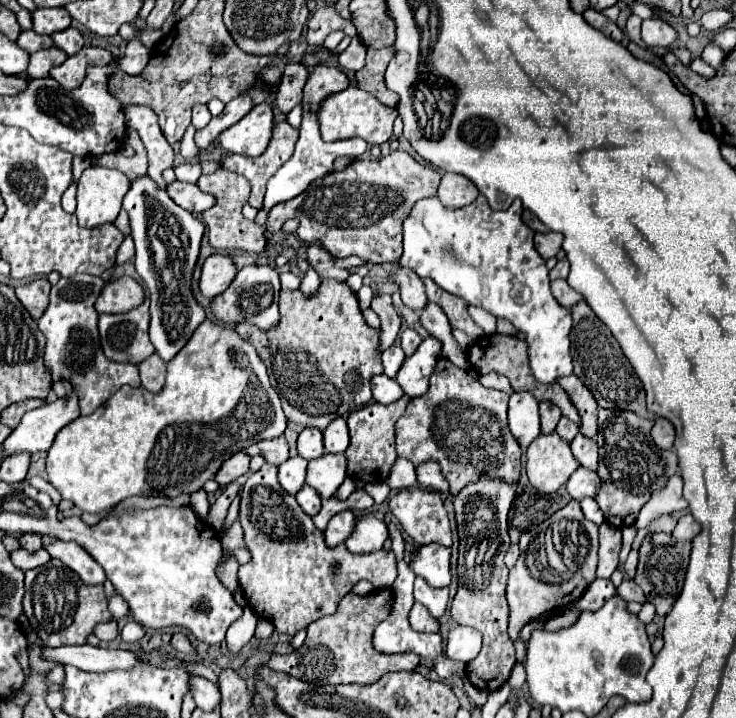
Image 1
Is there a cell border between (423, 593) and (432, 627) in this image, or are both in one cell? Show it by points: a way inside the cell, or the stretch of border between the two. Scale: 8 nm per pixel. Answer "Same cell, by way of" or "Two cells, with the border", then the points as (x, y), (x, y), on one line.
Two cells, with the border (414, 601), (421, 603), (432, 614), (432, 617), (435, 617), (438, 620)

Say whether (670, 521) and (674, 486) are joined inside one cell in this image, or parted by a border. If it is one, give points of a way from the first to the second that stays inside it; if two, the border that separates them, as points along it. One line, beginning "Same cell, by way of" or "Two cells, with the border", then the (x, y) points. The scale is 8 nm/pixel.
Two cells, with the border (638, 530), (645, 529), (654, 519), (657, 519), (659, 516), (667, 514), (678, 515)

